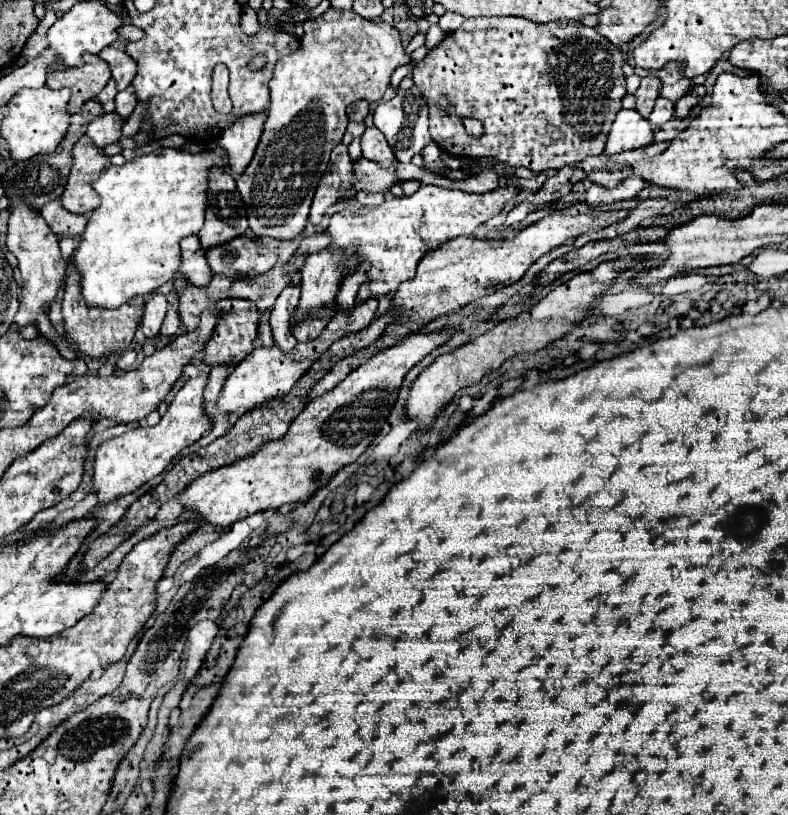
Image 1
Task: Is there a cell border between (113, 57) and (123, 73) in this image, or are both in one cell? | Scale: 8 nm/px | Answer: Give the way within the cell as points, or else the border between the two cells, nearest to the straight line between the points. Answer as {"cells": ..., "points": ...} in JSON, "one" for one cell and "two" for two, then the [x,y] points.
{"cells":"one","points":[[124,62]]}

